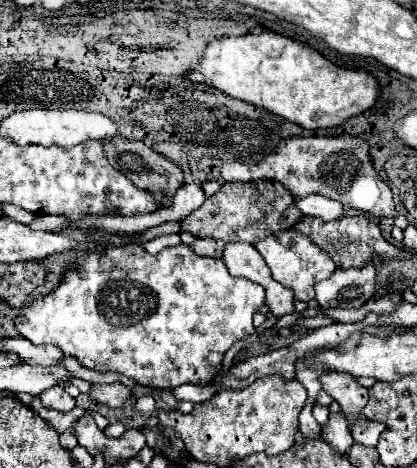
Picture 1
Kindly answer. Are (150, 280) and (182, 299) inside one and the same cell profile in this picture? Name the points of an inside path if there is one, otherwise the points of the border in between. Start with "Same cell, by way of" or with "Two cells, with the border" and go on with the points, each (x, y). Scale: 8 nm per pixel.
Same cell, by way of (165, 291)

